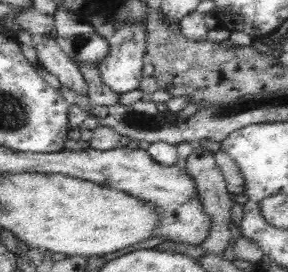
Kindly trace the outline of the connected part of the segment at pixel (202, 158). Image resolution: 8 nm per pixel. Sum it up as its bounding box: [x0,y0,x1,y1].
[186,146,232,256]

